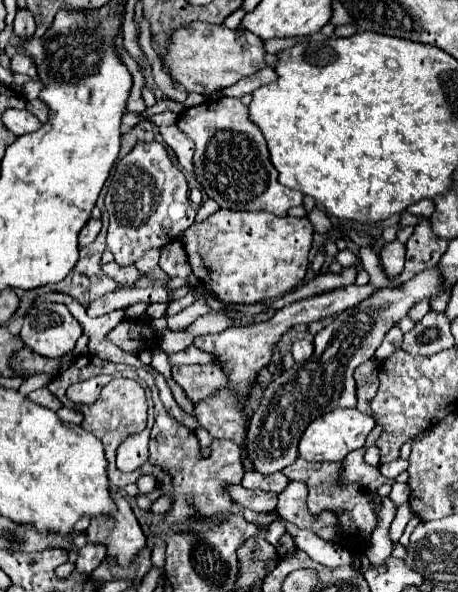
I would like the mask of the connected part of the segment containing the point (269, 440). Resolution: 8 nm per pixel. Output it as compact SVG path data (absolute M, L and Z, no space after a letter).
M430 268L416 274L400 288L380 288L358 306L340 312L326 328L322 328L314 336L314 354L306 362L296 362L290 370L276 376L266 386L258 408L252 412L246 434L246 458L252 462L252 470L262 476L284 470L298 458L300 436L314 418L334 408L356 408L354 368L374 358L384 334L404 318L416 302L434 298L442 292L440 274L436 268Z

